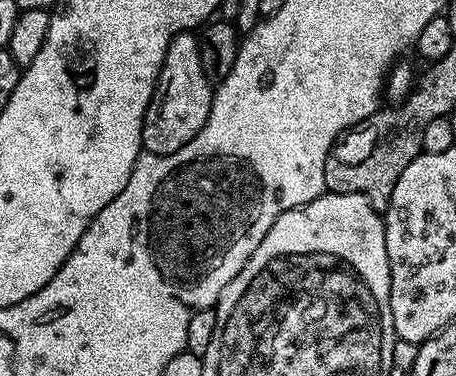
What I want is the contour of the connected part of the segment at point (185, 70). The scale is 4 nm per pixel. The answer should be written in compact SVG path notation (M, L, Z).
M194 31L177 34L165 50L159 81L143 119L142 151L152 156L168 156L188 144L205 126L211 113L212 81L201 66L199 36Z

